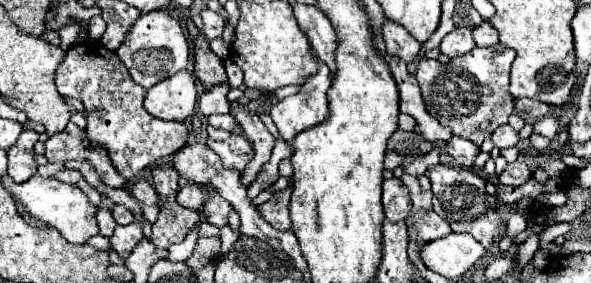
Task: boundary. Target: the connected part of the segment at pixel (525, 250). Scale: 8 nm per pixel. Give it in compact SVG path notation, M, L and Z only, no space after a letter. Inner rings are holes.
M530 235L520 247L518 247L518 267L524 267L528 263L528 259L534 257L534 253L538 251L538 235Z

